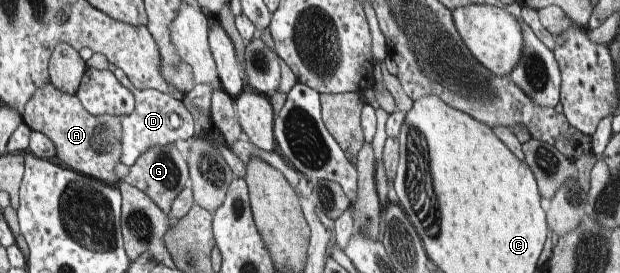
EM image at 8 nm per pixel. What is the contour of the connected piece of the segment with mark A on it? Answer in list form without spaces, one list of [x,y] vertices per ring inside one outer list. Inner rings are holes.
[[[51,83],[39,88],[24,107],[22,121],[32,131],[43,132],[52,139],[58,150],[56,160],[67,168],[83,175],[117,186],[119,179],[115,172],[117,163],[122,163],[122,119],[123,116],[109,114],[93,115],[83,107],[77,95],[59,91]]]

